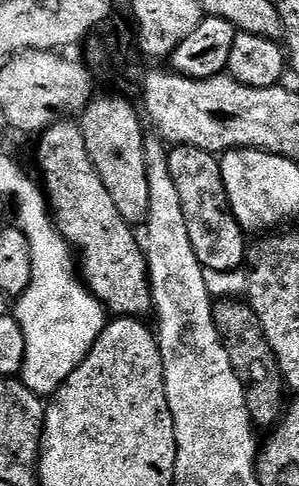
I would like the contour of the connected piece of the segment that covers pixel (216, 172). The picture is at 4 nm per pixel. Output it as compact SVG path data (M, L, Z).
M177 145L169 151L171 175L179 189L191 246L206 271L240 271L247 263L247 234L236 220L224 189L221 160L214 152Z

